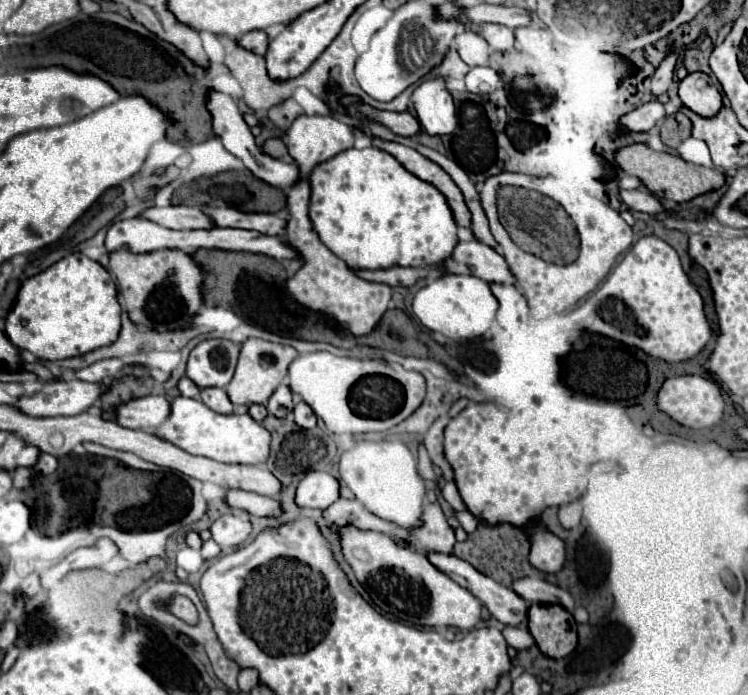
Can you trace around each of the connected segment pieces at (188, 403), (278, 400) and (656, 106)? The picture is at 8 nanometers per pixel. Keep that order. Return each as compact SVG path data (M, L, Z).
M182 395L172 399L170 415L154 431L154 435L164 441L170 441L172 445L188 451L190 455L210 457L220 463L244 463L244 465L266 463L270 453L270 433L262 425L258 425L248 413L220 415L208 409L202 401L188 399Z
M280 385L268 401L268 411L276 417L286 417L292 411L292 407L294 407L292 391L286 385Z
M654 99L650 103L644 103L644 105L636 107L630 113L622 115L618 119L618 125L624 133L648 133L650 129L660 125L664 115L666 115L664 105L658 99Z

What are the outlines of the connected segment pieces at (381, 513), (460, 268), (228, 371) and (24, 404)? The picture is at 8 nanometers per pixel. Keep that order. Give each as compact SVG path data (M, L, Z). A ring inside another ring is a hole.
M360 441L342 453L338 467L342 481L370 513L408 531L422 525L428 485L418 473L412 451L402 441Z
M460 241L440 267L444 267L444 273L476 275L488 283L514 283L504 257L480 241Z
M226 339L198 343L188 359L186 375L200 387L226 387L234 375L238 347Z
M80 379L46 383L32 397L20 397L14 405L30 417L56 417L78 415L88 411L98 397L106 391L104 383L86 383Z

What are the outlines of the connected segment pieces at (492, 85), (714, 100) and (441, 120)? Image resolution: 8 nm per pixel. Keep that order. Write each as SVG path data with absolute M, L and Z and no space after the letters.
M472 67L470 73L466 75L466 87L476 95L486 95L496 91L498 81L500 77L492 67Z
M688 73L684 81L680 81L678 95L688 109L702 117L712 117L722 107L722 95L706 73Z
M442 79L420 83L412 93L412 103L416 109L416 119L424 133L432 137L450 135L456 129L456 107Z

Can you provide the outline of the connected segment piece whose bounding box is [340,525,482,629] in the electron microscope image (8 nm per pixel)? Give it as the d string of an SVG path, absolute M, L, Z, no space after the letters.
M352 525L340 529L342 551L356 579L370 593L374 605L390 619L416 627L458 627L472 629L480 621L482 603L448 575L438 571L426 555L396 545L390 535L376 531L360 531Z

